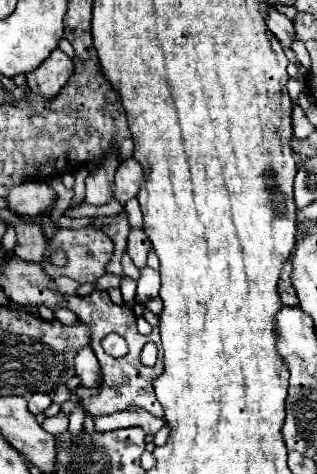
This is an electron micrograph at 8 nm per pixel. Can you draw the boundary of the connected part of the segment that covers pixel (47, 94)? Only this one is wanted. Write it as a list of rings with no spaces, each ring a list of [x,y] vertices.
[[[54,49],[50,57],[40,67],[30,71],[26,77],[28,77],[28,87],[34,93],[42,95],[44,99],[52,99],[68,83],[72,73],[74,73],[72,59],[64,55],[60,49]]]

